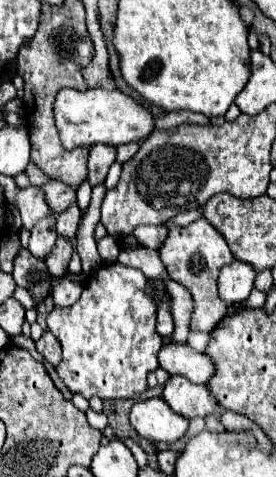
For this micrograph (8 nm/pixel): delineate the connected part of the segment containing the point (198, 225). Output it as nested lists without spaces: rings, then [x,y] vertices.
[[[199,218],[185,228],[173,228],[163,246],[159,248],[159,258],[169,270],[169,276],[181,286],[185,286],[193,296],[193,314],[189,330],[211,332],[221,322],[221,318],[227,314],[229,308],[229,304],[225,304],[217,294],[219,270],[227,266],[229,260],[233,260],[233,254],[225,238],[205,218]]]

